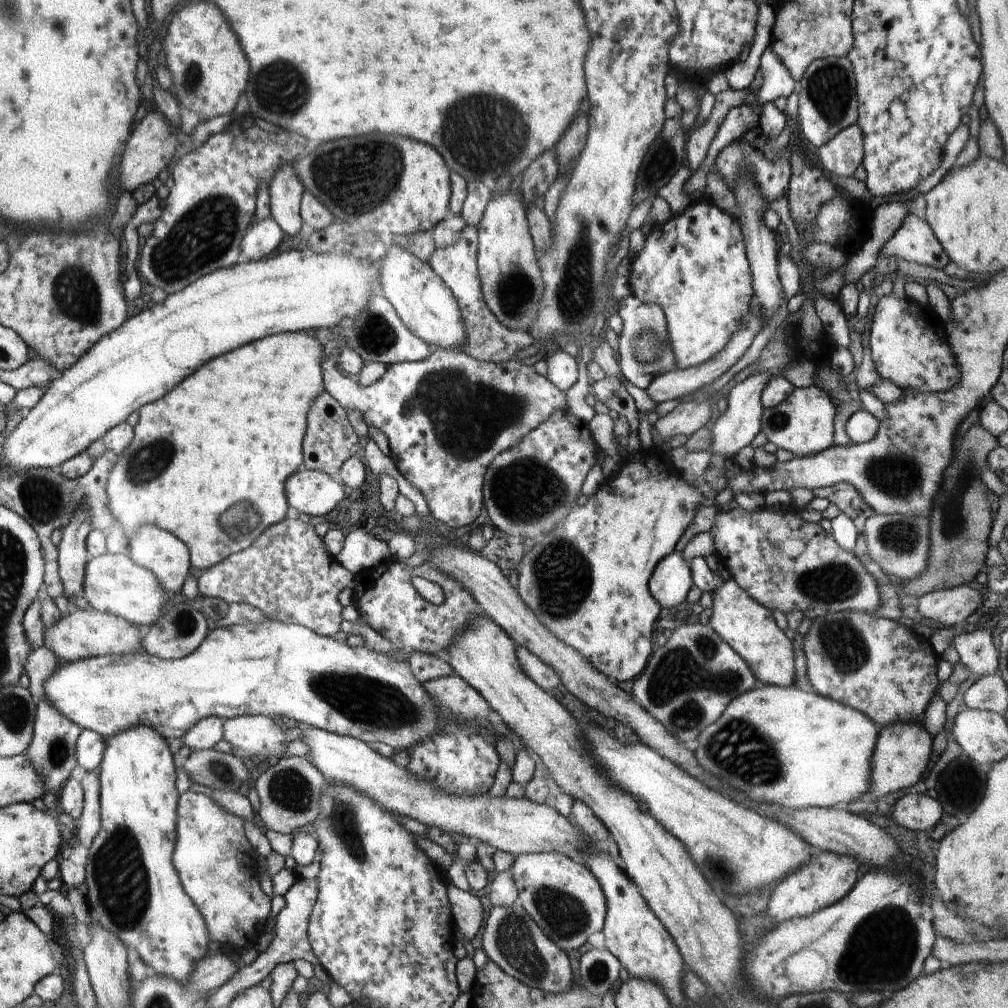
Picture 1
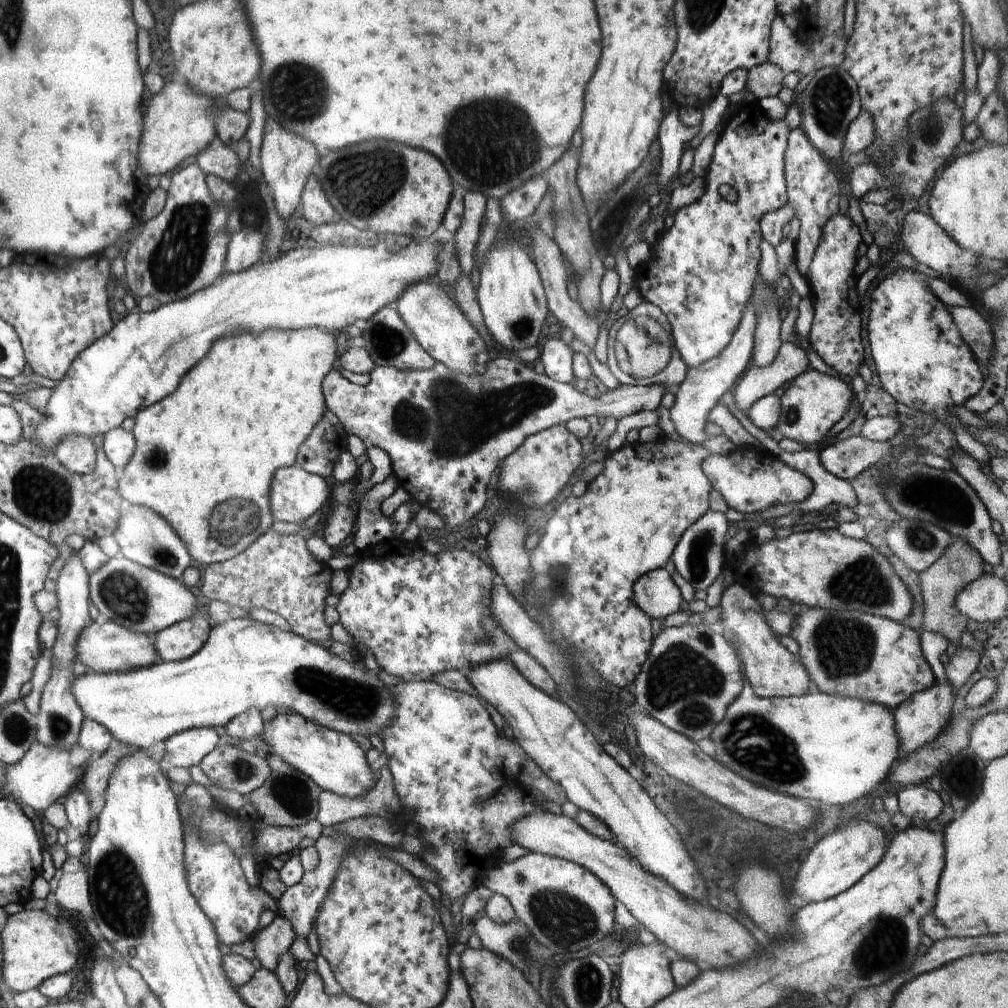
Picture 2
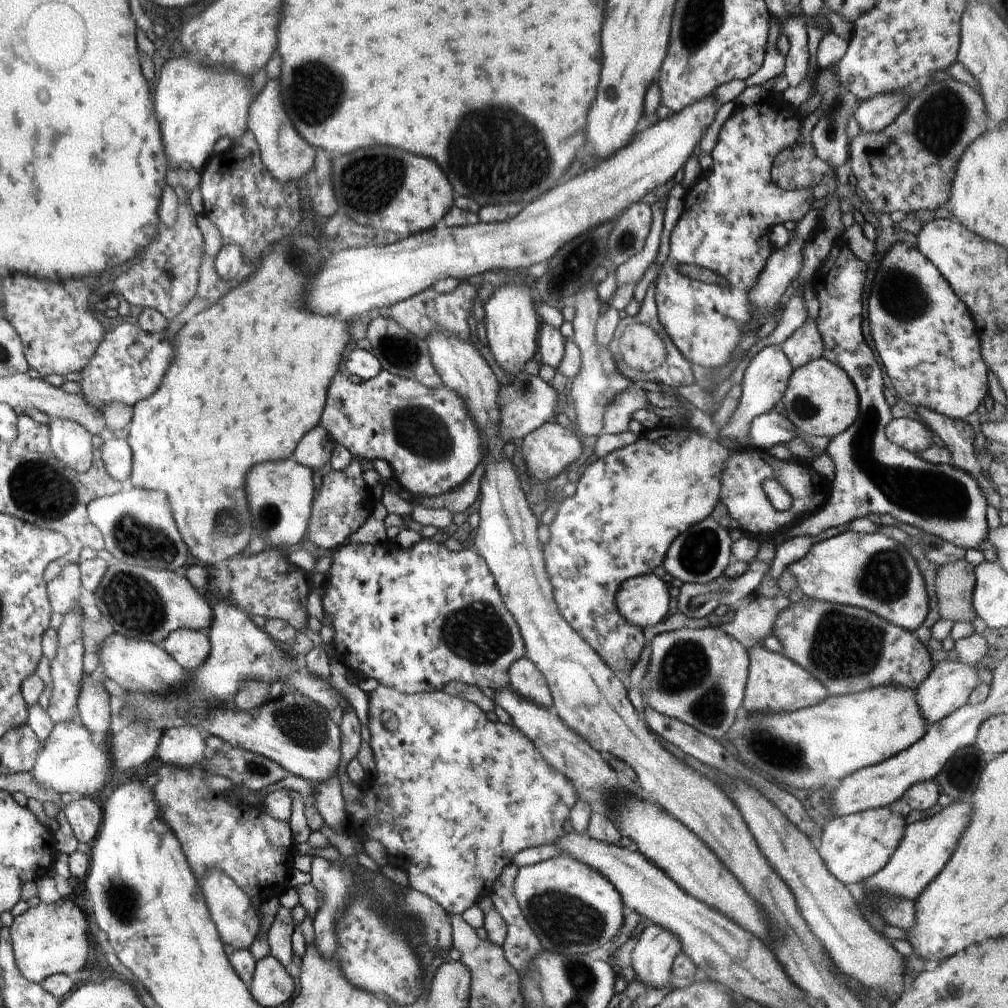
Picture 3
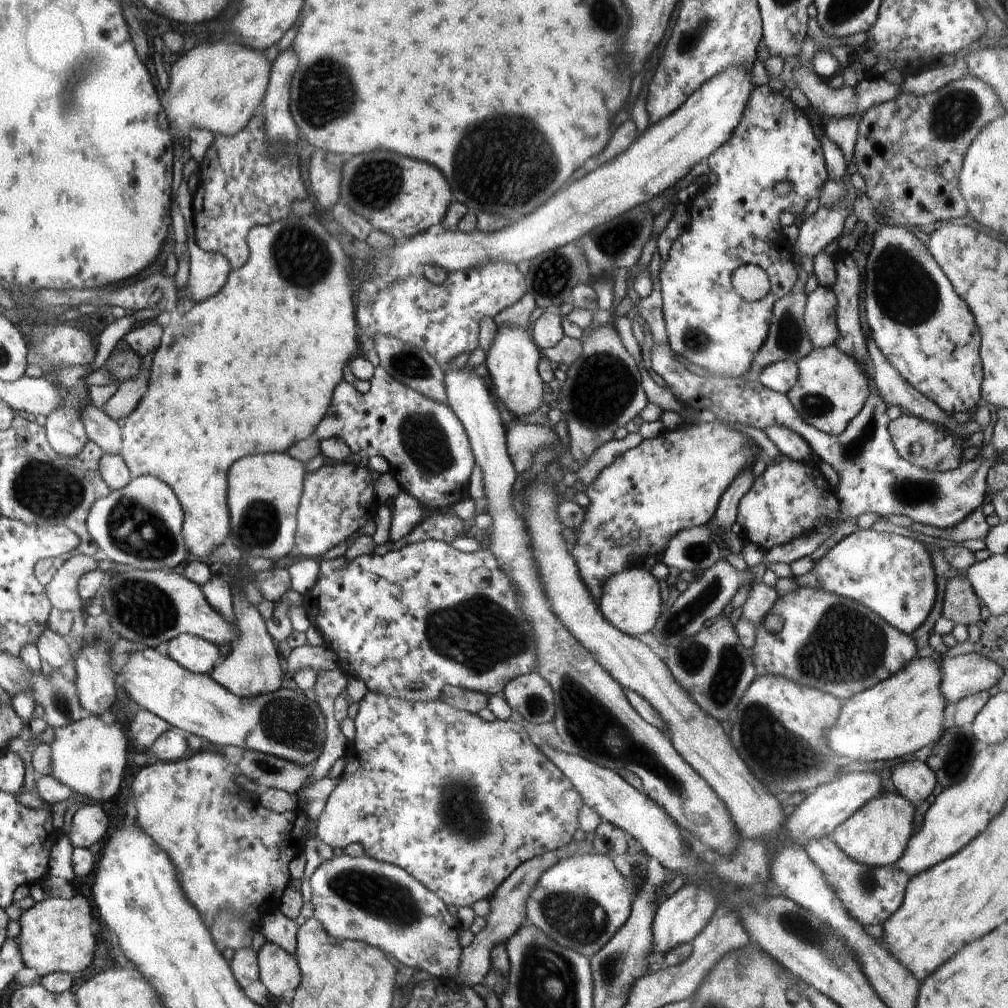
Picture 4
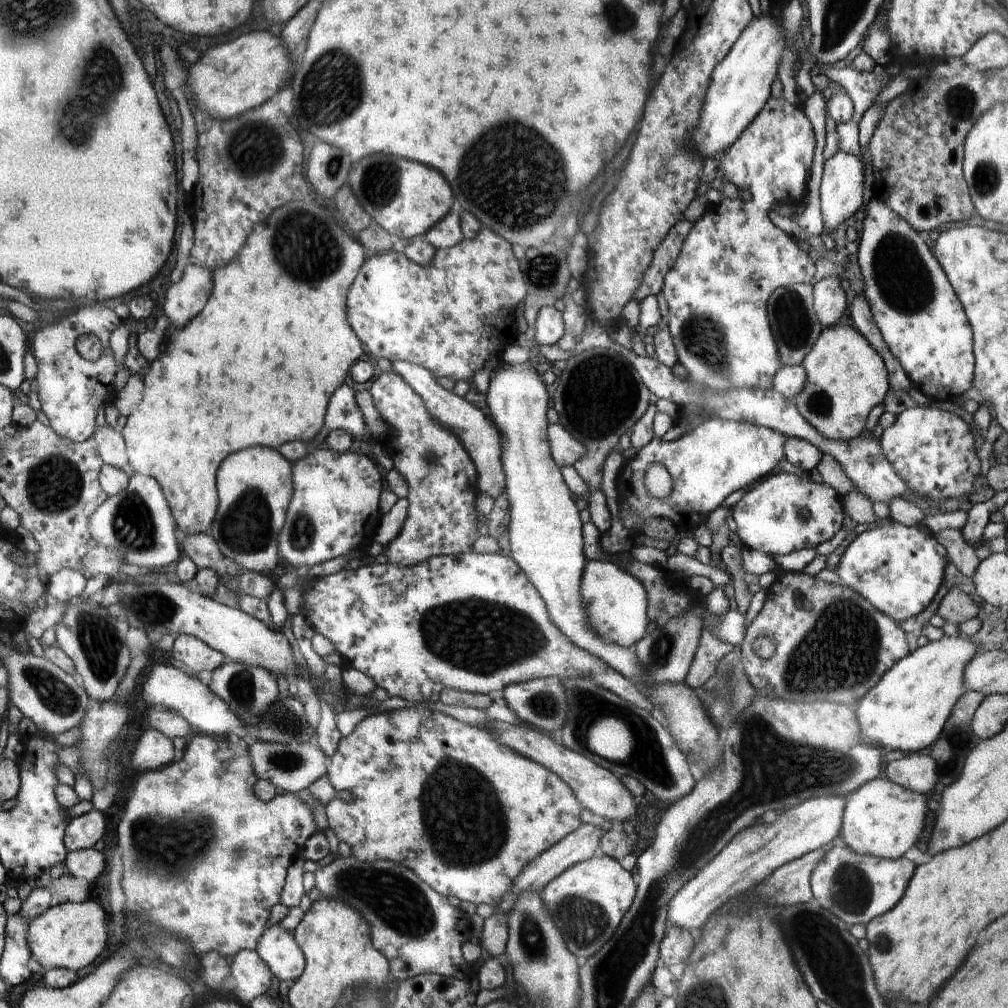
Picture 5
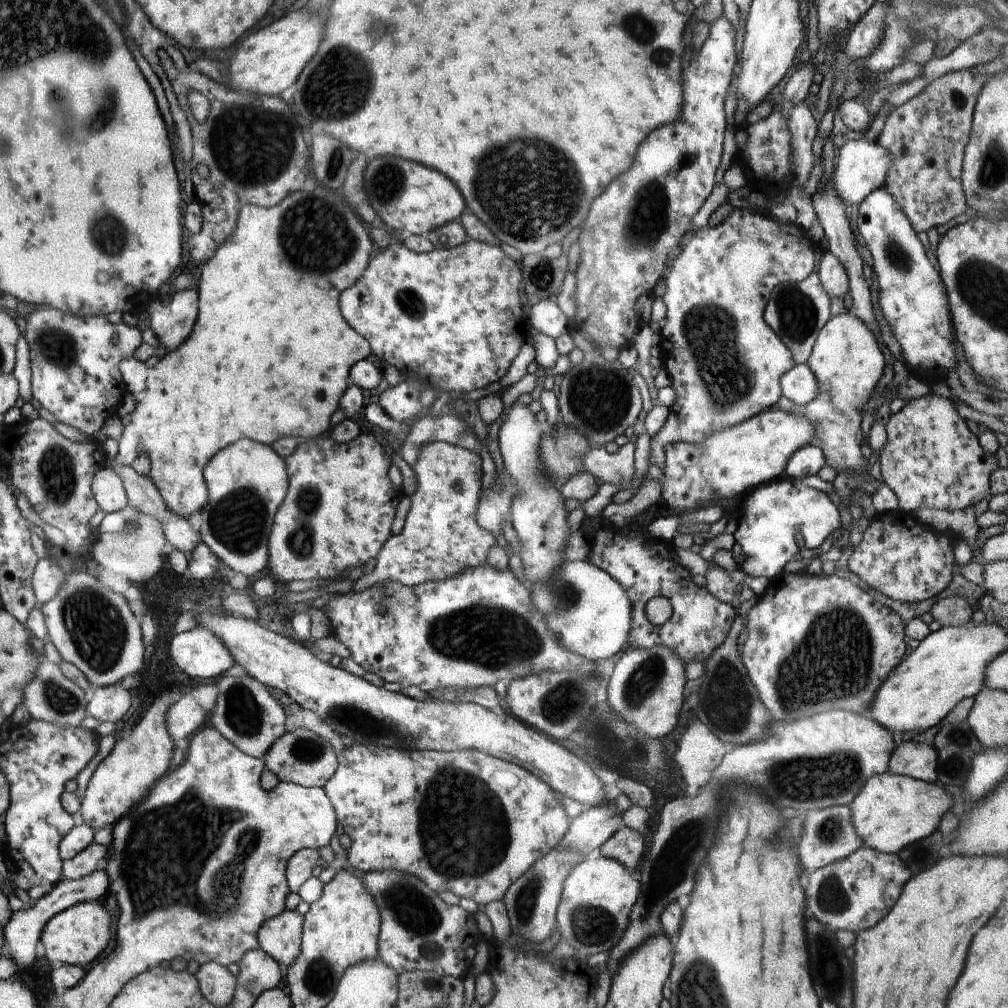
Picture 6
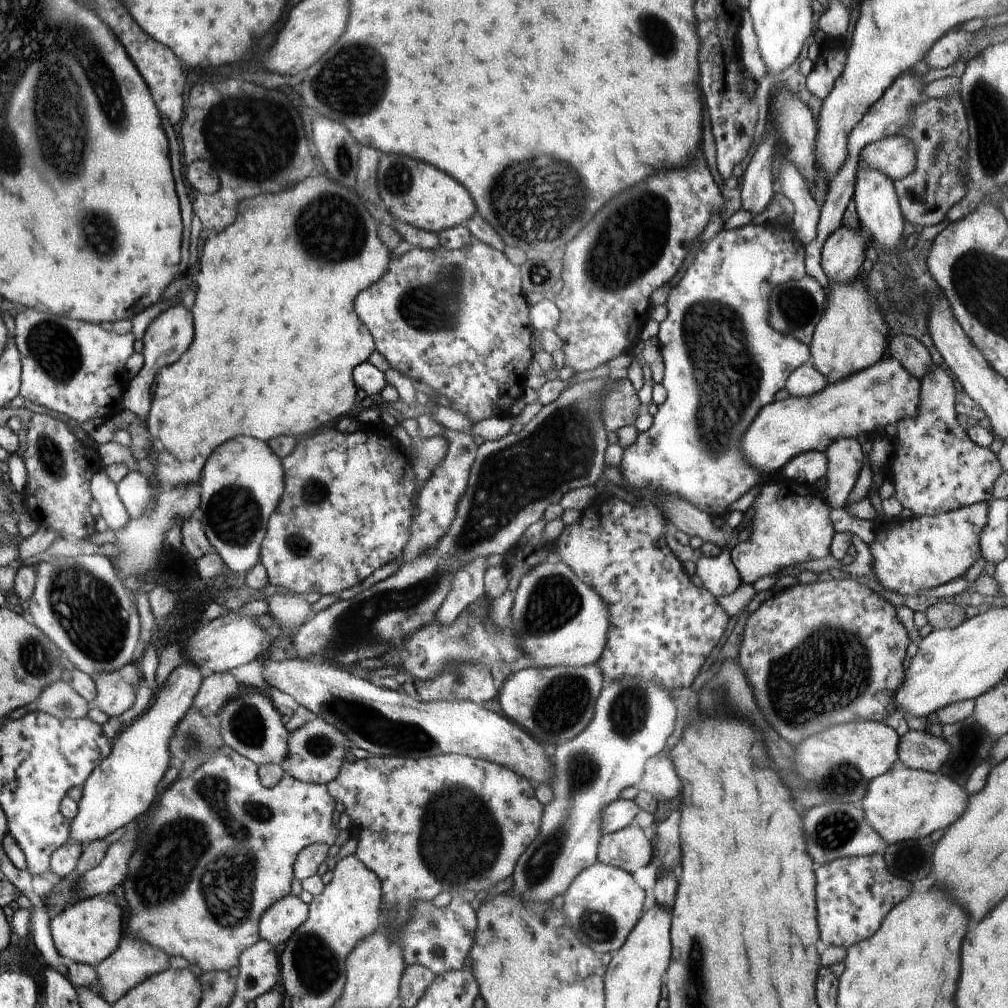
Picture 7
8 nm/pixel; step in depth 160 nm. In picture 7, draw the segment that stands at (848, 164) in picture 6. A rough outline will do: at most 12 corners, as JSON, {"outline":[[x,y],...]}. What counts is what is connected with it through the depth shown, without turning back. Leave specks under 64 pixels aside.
{"outline":[[906,135],[868,143],[860,163],[908,176],[917,148]]}

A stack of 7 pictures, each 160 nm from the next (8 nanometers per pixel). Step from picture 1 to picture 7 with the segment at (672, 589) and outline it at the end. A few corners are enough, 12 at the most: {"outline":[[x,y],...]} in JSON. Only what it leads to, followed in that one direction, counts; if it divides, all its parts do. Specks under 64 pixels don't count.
{"outline":[[554,553],[524,574],[509,628],[527,666],[604,650],[599,594]]}

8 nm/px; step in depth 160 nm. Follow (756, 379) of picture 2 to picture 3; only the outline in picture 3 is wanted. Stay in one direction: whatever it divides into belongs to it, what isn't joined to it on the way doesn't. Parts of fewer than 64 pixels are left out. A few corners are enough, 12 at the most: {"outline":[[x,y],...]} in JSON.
{"outline":[[817,320],[780,344],[793,370],[823,356]]}

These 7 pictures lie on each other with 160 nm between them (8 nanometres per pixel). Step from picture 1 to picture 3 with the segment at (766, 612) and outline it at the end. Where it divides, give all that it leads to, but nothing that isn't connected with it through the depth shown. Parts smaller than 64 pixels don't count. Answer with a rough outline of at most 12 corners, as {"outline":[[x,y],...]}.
{"outline":[[782,653],[748,654],[748,715],[819,705],[824,684]]}

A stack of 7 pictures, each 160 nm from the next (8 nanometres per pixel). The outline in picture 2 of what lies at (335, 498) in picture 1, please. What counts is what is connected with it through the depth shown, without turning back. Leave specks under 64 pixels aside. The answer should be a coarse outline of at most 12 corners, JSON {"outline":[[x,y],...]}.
{"outline":[[276,470],[273,520],[303,523],[331,496],[324,477]]}

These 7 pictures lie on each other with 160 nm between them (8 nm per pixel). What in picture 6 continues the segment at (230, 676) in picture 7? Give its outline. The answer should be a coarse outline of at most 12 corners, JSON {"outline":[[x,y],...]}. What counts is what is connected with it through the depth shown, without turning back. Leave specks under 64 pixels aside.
{"outline":[[188,692],[166,715],[170,736],[192,737],[208,722]]}

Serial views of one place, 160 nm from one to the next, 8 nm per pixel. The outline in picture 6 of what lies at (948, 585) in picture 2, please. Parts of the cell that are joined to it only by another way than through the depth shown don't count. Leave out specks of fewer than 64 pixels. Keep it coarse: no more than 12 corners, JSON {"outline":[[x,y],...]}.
{"outline":[[958,596],[936,601],[929,611],[942,627],[969,624],[974,612]]}

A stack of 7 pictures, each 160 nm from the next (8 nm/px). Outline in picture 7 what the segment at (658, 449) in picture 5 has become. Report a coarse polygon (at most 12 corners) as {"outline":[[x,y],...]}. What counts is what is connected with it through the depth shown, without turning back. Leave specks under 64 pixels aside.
{"outline":[[895,358],[760,409],[741,453],[760,474],[920,412]]}

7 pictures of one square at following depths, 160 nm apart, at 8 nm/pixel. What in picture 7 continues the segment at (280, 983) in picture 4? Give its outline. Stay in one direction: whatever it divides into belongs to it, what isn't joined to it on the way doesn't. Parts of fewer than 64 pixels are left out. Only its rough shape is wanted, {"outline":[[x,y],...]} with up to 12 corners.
{"outline":[[299,896],[276,902],[259,920],[260,938],[281,950],[306,920]]}

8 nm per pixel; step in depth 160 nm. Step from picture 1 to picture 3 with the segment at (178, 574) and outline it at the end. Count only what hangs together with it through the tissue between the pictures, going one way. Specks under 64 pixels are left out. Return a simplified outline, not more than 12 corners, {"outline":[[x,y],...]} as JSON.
{"outline":[[124,481],[87,513],[116,562],[174,572],[188,550],[165,492]]}

